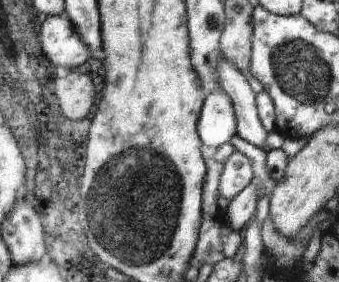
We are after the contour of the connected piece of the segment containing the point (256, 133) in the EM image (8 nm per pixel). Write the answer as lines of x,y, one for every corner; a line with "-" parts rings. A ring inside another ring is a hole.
221,56
217,78
221,88
231,97
238,117
238,133
257,148
265,146
268,132
258,115
257,95
249,86
248,76
235,68
231,60

